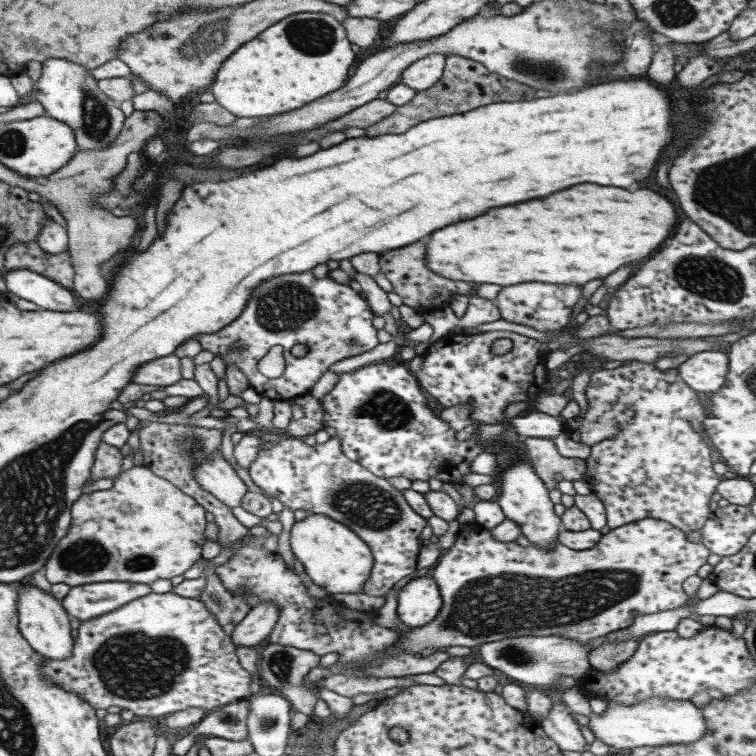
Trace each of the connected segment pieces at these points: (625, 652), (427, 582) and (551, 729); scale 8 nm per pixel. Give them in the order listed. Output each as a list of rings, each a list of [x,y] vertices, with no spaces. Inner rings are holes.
[[[618,640],[618,642],[604,642],[590,650],[588,662],[594,669],[602,672],[612,672],[620,664],[626,662],[636,652],[639,640]]]
[[[426,575],[410,580],[398,593],[397,602],[398,618],[409,629],[432,622],[443,605],[438,584]]]
[[[562,702],[552,704],[548,718],[544,718],[540,723],[544,732],[558,744],[561,751],[572,750],[584,754],[586,739],[582,737],[580,724],[572,717],[566,704]]]

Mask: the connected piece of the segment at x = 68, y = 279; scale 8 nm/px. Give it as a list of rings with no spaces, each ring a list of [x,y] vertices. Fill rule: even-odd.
[[[37,240],[26,242],[26,244],[17,242],[16,246],[8,248],[4,259],[3,272],[16,270],[16,268],[27,268],[67,289],[74,284],[74,266],[72,266],[69,248],[62,254],[52,256],[40,248]]]

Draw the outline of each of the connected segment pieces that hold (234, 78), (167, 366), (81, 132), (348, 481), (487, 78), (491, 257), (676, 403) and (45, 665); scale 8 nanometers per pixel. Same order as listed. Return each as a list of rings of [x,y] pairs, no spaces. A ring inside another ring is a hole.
[[[302,12],[286,16],[237,48],[222,63],[210,92],[220,106],[237,117],[285,113],[344,85],[356,60],[351,45],[346,28],[330,14]]]
[[[174,355],[157,359],[152,363],[148,362],[140,366],[139,370],[135,371],[133,375],[134,384],[159,387],[171,386],[182,379],[181,360]]]
[[[50,57],[43,62],[41,77],[34,82],[30,98],[19,98],[19,104],[32,100],[42,104],[45,116],[60,120],[74,130],[78,151],[109,148],[126,124],[119,104],[98,88],[98,80],[89,73],[88,68],[66,58]]]
[[[333,433],[331,435],[327,442],[314,446],[304,443],[304,438],[288,437],[286,440],[278,441],[270,449],[260,448],[256,459],[247,468],[250,478],[264,491],[264,495],[280,500],[286,508],[330,516],[332,520],[345,524],[355,532],[370,547],[374,557],[370,578],[362,586],[362,592],[372,596],[386,596],[398,580],[417,569],[417,558],[423,546],[420,534],[427,525],[427,519],[420,516],[408,504],[402,492],[391,486],[388,480],[372,474],[367,468],[344,455],[340,439]]]
[[[448,55],[444,72],[434,86],[418,91],[410,102],[396,107],[396,111],[380,122],[364,128],[366,137],[385,135],[386,133],[403,133],[424,120],[452,116],[462,112],[492,104],[492,102],[510,102],[510,100],[534,100],[536,89],[512,79],[490,72],[484,65],[472,59],[458,55]]]
[[[578,184],[562,192],[554,192],[542,200],[528,200],[506,208],[492,208],[488,214],[474,220],[450,224],[432,232],[428,246],[428,266],[450,280],[512,286],[518,282],[548,282],[548,284],[576,284],[606,278],[620,266],[634,266],[660,250],[662,242],[678,224],[676,208],[654,190],[640,188],[628,192],[624,188],[600,188],[598,184]]]
[[[627,361],[623,366],[614,368],[614,370],[602,369],[591,374],[590,383],[586,388],[586,399],[588,401],[588,414],[604,414],[606,418],[609,418],[611,422],[617,424],[618,434],[616,436],[610,436],[610,440],[602,440],[598,444],[594,444],[591,447],[590,456],[586,461],[586,472],[584,473],[584,479],[592,488],[594,488],[595,496],[601,500],[604,504],[607,512],[607,525],[611,529],[618,528],[624,524],[630,524],[642,519],[656,519],[664,520],[664,522],[672,524],[676,528],[682,529],[682,532],[692,532],[692,530],[701,529],[708,517],[710,516],[710,501],[713,494],[717,491],[718,484],[722,480],[722,476],[718,475],[712,469],[712,461],[710,460],[710,448],[700,440],[700,436],[694,432],[692,424],[686,422],[686,420],[708,420],[711,418],[707,412],[708,399],[703,394],[696,394],[692,391],[680,378],[677,372],[677,368],[673,370],[658,370],[655,364],[643,364],[637,361]],[[638,398],[646,398],[646,406],[636,406],[636,402],[640,404]],[[646,410],[646,418],[640,418],[638,412],[644,412]]]
[[[174,591],[163,594],[150,593],[141,599],[133,600],[124,606],[117,608],[114,612],[105,613],[98,618],[87,620],[82,623],[78,629],[78,637],[74,638],[74,648],[72,648],[72,656],[66,660],[50,660],[42,656],[42,673],[48,677],[50,681],[58,683],[60,687],[66,691],[78,693],[80,697],[88,701],[96,710],[98,708],[110,708],[110,706],[119,706],[132,710],[135,716],[144,719],[159,720],[174,712],[186,710],[190,707],[202,707],[209,712],[211,708],[216,706],[224,706],[234,703],[240,699],[248,699],[251,694],[252,673],[248,673],[242,665],[236,652],[236,646],[231,640],[231,636],[226,634],[222,626],[217,622],[216,617],[208,611],[208,607],[198,598],[186,598],[178,596]]]

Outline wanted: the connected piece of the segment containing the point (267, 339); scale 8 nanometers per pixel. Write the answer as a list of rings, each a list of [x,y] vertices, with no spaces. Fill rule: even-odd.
[[[302,272],[302,274],[284,274],[272,280],[264,280],[262,284],[258,284],[258,288],[254,288],[252,296],[248,299],[248,304],[244,308],[244,312],[238,316],[232,324],[228,324],[226,328],[222,328],[220,332],[210,332],[210,334],[198,335],[198,342],[202,345],[202,350],[207,350],[213,355],[217,355],[223,362],[225,367],[228,364],[234,365],[238,360],[238,354],[232,354],[228,348],[246,346],[249,352],[249,358],[246,364],[238,366],[240,372],[244,374],[248,385],[262,397],[276,400],[294,400],[296,397],[304,396],[310,392],[316,382],[326,372],[329,372],[330,366],[340,362],[345,358],[352,358],[370,352],[379,342],[377,330],[372,324],[374,318],[373,310],[368,304],[368,300],[355,285],[340,284],[331,276],[324,278],[316,278],[312,272]],[[356,340],[356,345],[349,345],[349,342]],[[297,344],[304,344],[308,348],[306,356],[296,358],[291,354],[292,347]],[[274,347],[283,349],[285,359],[285,370],[279,378],[266,378],[258,371],[258,362],[270,352]]]

